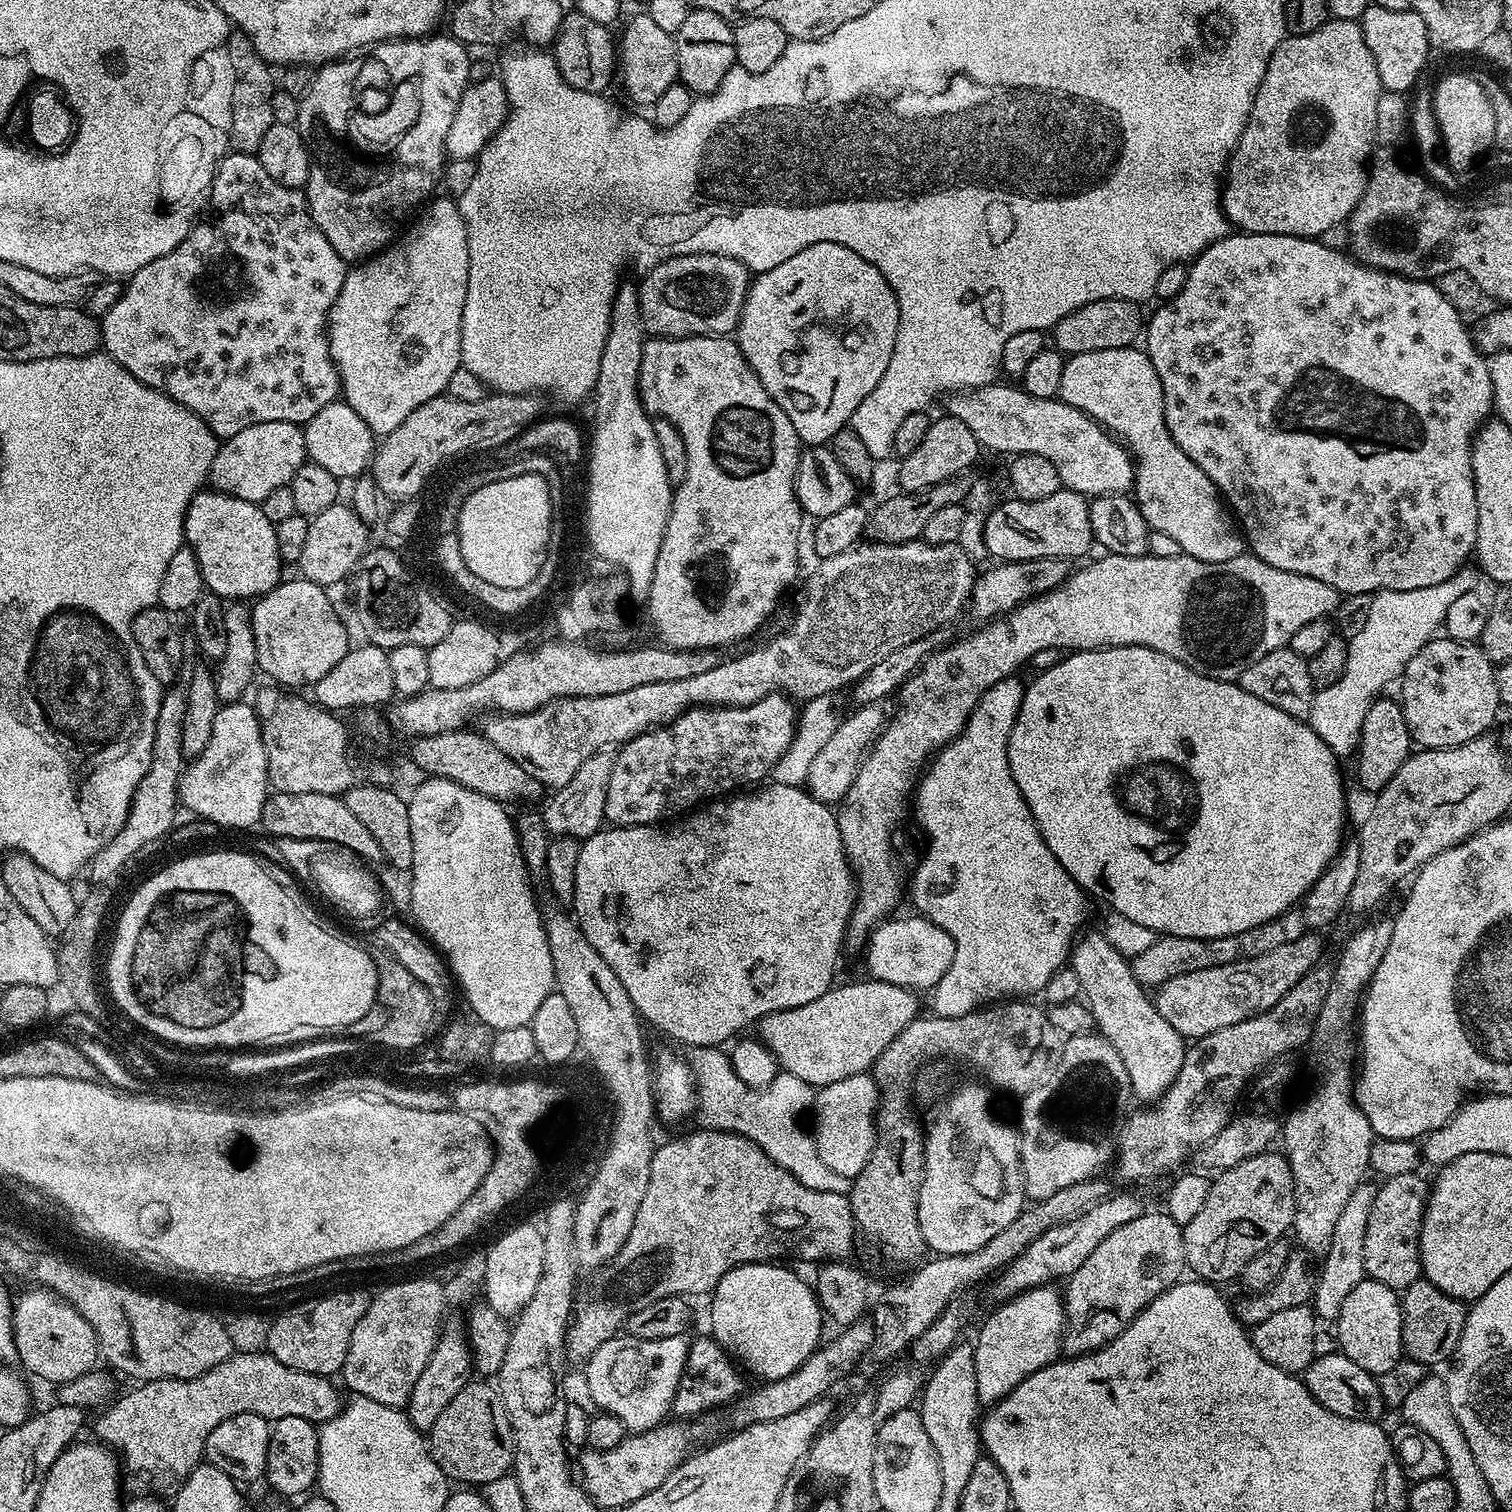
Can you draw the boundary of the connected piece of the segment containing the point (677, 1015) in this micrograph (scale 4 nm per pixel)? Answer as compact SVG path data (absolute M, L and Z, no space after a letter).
M768 782L755 790L713 799L699 810L663 826L608 826L589 836L580 844L571 907L576 908L574 919L580 925L586 942L590 942L590 946L602 954L606 966L618 974L618 982L626 986L626 994L630 994L630 1002L634 1002L641 1021L645 1025L653 1024L662 1035L680 1044L688 1044L687 1047L693 1049L727 1045L743 1033L740 1032L743 1028L751 1024L753 1027L766 1014L806 1006L806 1002L814 1002L814 998L822 998L822 994L829 992L834 986L835 980L832 979L836 976L840 947L845 947L848 919L855 904L856 882L852 865L844 853L835 811L822 801L815 800L811 792L803 787Z

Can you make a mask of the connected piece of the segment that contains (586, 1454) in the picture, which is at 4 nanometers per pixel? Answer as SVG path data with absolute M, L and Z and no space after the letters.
M680 1418L674 1421L676 1422L674 1424L665 1422L656 1428L651 1428L648 1432L625 1435L621 1444L605 1452L600 1452L596 1448L581 1451L579 1453L579 1456L581 1455L580 1468L578 1464L579 1483L587 1492L588 1497L602 1510L608 1510L608 1508L622 1510L630 1502L638 1502L638 1498L650 1494L650 1490L658 1490L658 1486L662 1486L662 1482L666 1482L666 1478L670 1478L670 1474L674 1474L674 1470L678 1470L678 1466L682 1466L682 1462L693 1455L694 1447L692 1448L692 1444L699 1445L701 1443L699 1440L708 1432L706 1421L707 1419L702 1418L697 1422L689 1422L687 1419Z

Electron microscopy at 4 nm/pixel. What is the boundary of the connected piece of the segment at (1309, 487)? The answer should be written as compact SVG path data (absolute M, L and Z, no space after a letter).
M1237 231L1235 234L1223 236L1206 250L1202 250L1195 260L1187 265L1188 277L1186 286L1174 294L1174 298L1163 301L1160 309L1146 320L1146 351L1150 362L1158 370L1158 378L1162 378L1162 394L1164 395L1164 421L1180 449L1196 463L1205 474L1214 482L1214 486L1226 501L1227 507L1234 513L1242 535L1250 549L1251 555L1262 558L1270 566L1278 566L1278 570L1290 570L1290 574L1302 574L1310 578L1318 578L1318 582L1326 582L1326 586L1336 589L1344 596L1354 594L1375 594L1380 591L1406 591L1421 590L1426 587L1438 586L1446 582L1460 568L1465 567L1467 556L1473 555L1478 534L1478 502L1476 501L1476 483L1472 469L1472 437L1477 428L1489 419L1493 411L1492 383L1490 370L1485 353L1476 347L1473 333L1468 332L1464 325L1465 317L1457 308L1450 306L1446 298L1437 290L1435 283L1427 280L1412 280L1408 276L1399 276L1393 272L1383 272L1377 268L1369 268L1357 262L1347 251L1335 252L1320 238L1307 236L1287 236L1286 234L1258 234L1257 232Z

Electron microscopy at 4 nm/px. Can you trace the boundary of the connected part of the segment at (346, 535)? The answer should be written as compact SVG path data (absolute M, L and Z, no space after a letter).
M337 502L330 510L322 510L322 514L311 517L306 530L306 542L302 545L302 554L298 561L299 575L303 579L331 586L344 580L356 570L361 556L369 551L369 525L358 518L358 514L347 503Z

